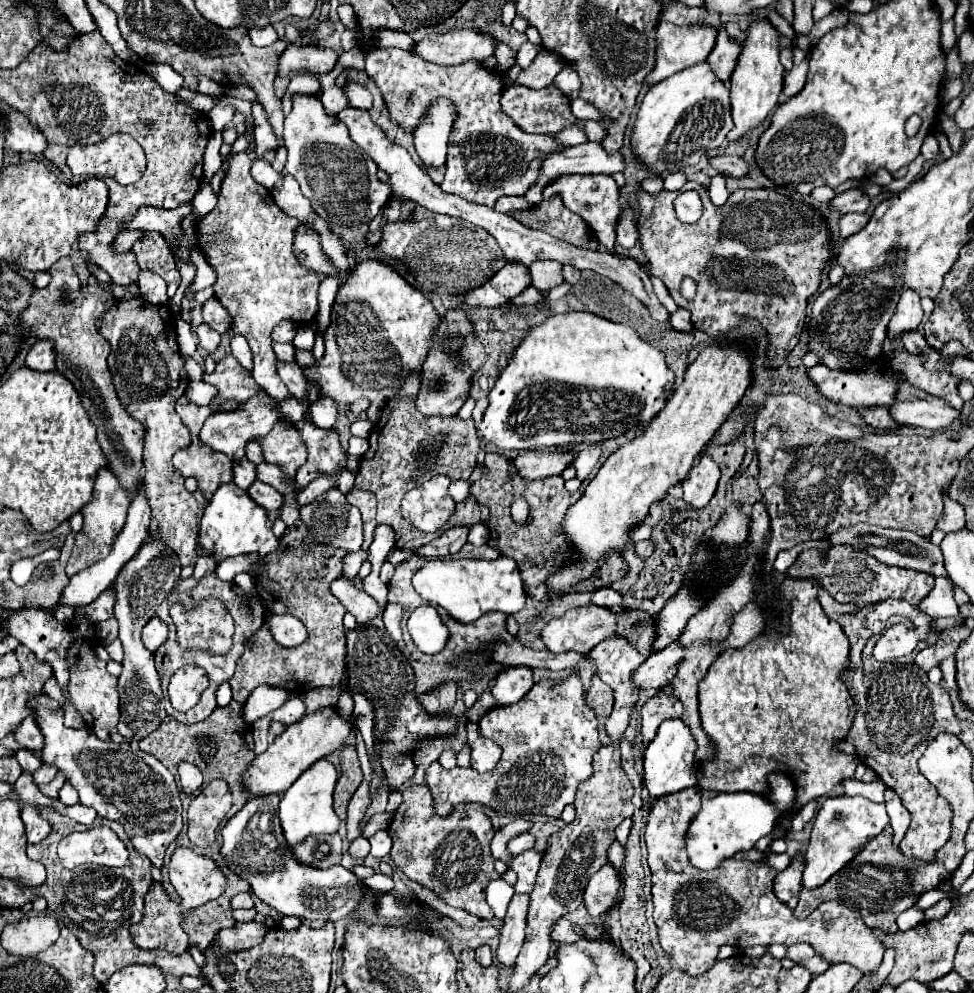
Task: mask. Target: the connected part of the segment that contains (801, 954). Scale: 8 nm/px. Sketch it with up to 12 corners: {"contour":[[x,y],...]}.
{"contour":[[791,945],[787,957],[813,975],[825,973],[831,963],[811,945]]}

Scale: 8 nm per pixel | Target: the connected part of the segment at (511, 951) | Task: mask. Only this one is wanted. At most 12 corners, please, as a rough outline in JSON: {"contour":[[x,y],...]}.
{"contour":[[513,895],[495,957],[515,965],[525,941],[529,895]]}

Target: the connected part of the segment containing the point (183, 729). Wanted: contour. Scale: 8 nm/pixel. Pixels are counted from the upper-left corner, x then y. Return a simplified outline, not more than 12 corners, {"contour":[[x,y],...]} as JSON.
{"contour":[[243,703],[205,721],[165,717],[139,749],[169,769],[189,761],[247,803],[241,771],[255,757]]}

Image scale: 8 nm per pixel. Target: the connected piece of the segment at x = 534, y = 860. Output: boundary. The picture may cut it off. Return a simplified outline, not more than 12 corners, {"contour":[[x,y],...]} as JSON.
{"contour":[[543,851],[515,857],[511,869],[519,875],[517,893],[533,891]]}

